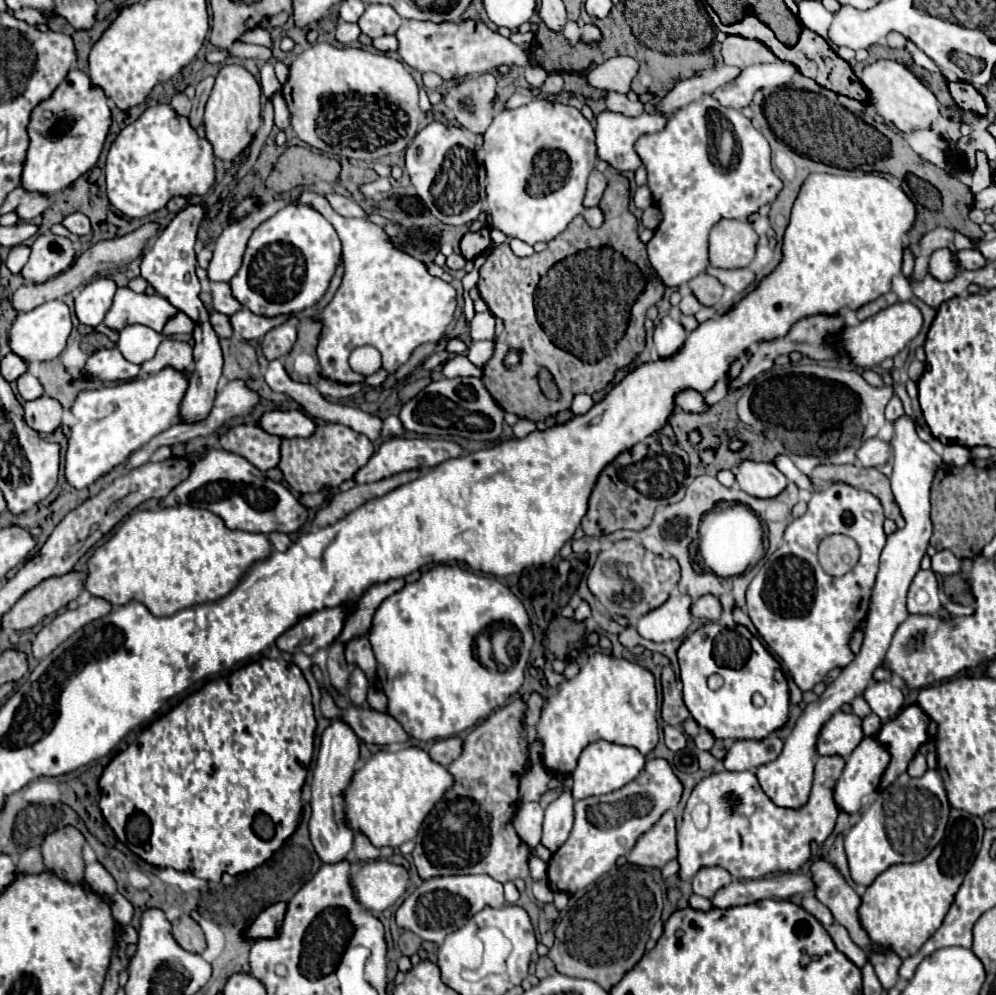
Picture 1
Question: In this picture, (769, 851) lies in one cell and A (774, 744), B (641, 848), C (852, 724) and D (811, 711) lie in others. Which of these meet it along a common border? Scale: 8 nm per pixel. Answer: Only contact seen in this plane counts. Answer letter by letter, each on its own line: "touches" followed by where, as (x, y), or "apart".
A: touches (739, 770)
B: touches (676, 839)
C: touches (832, 755)
D: touches (769, 796)

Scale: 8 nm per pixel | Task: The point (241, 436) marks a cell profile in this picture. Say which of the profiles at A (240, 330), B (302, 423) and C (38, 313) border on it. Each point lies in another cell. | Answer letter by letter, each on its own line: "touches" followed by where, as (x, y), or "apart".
A: apart
B: touches (268, 431)
C: apart

